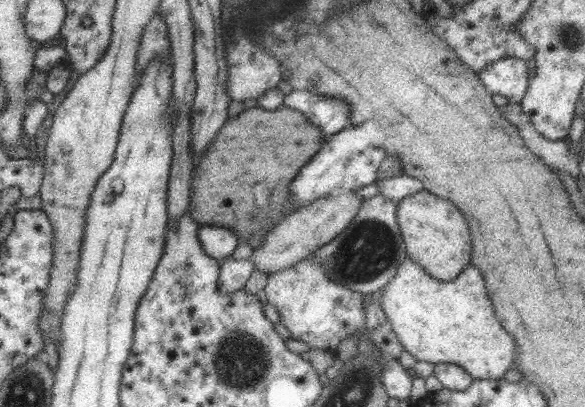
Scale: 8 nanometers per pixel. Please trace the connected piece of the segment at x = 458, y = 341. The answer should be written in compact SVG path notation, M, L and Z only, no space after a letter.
M408 259L396 270L396 274L393 274L388 284L382 288L382 296L377 300L380 302L385 319L392 326L394 335L398 337L398 342L416 361L422 360L434 365L436 363L455 364L470 374L473 379L500 379L508 368L512 368L516 346L512 338L502 330L500 322L494 316L492 302L486 294L484 278L480 270L469 265L457 276L458 278L449 282L440 282L431 278L420 266Z

